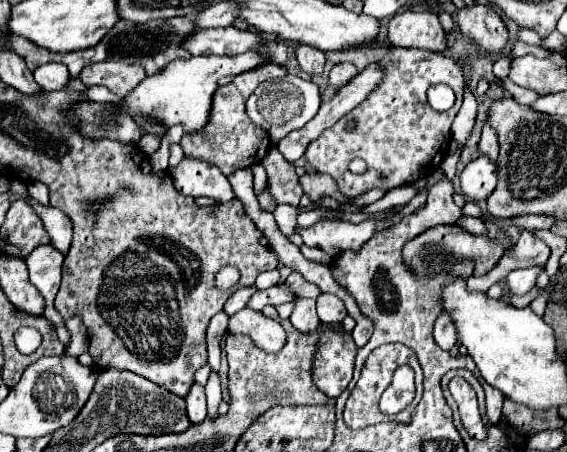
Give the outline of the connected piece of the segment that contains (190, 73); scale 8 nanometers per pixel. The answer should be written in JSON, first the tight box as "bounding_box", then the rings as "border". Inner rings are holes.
{"bounding_box":[121,52,271,132],"border":[[[245,52],[237,56],[193,56],[189,60],[173,60],[163,72],[147,76],[125,100],[121,112],[141,112],[163,122],[165,128],[173,124],[183,124],[185,132],[199,130],[211,112],[211,100],[217,90],[217,80],[223,76],[237,76],[271,62],[267,54]]]}

